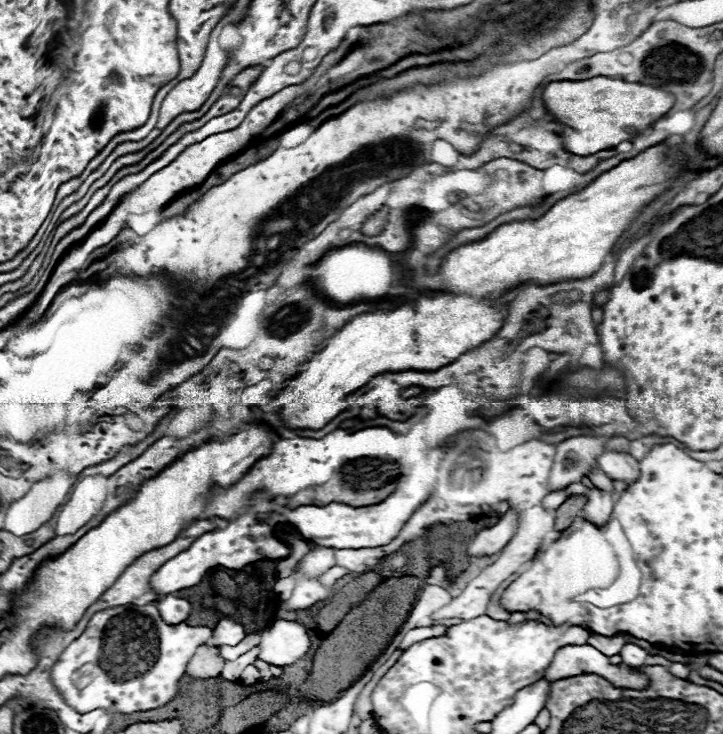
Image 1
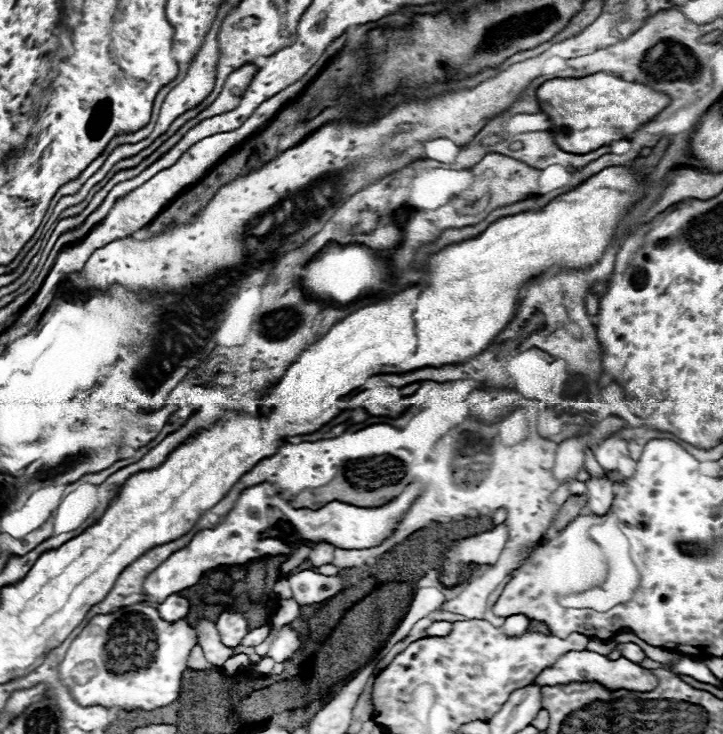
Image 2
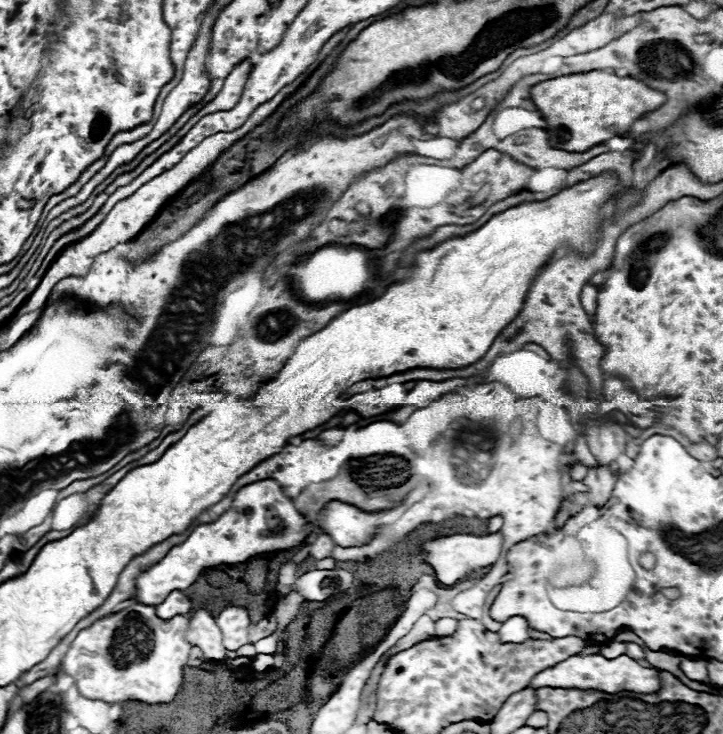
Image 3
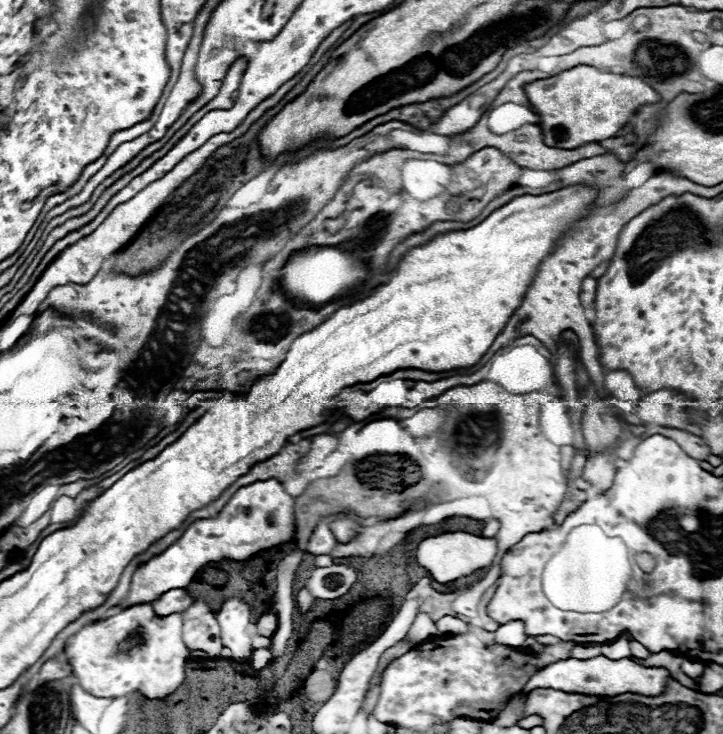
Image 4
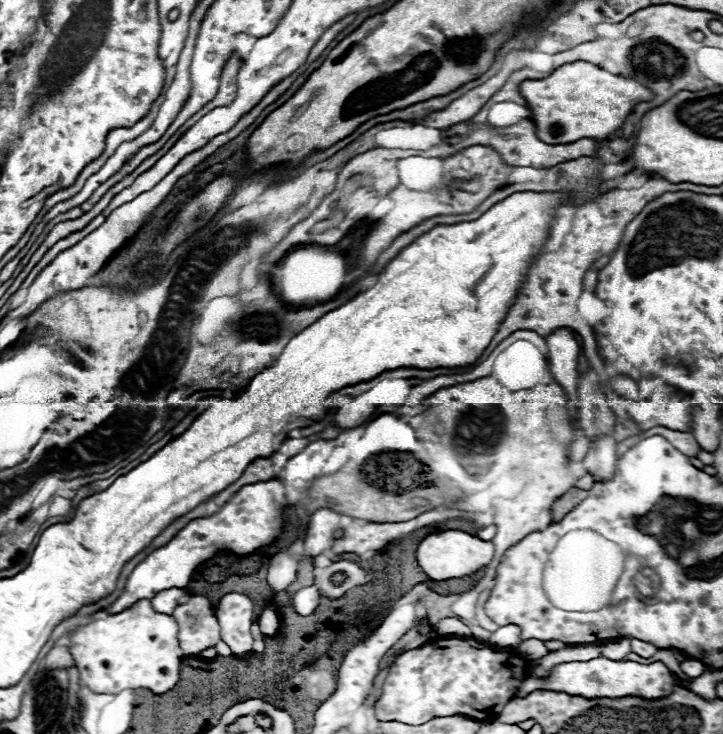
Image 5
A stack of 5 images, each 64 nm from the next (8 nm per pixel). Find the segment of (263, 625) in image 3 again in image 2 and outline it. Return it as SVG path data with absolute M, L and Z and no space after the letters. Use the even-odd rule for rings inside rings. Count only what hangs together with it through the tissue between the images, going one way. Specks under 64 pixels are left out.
M264 624L264 626L260 626L260 628L254 628L254 630L248 634L248 646L260 644L260 642L270 634L270 630L272 630L272 624Z

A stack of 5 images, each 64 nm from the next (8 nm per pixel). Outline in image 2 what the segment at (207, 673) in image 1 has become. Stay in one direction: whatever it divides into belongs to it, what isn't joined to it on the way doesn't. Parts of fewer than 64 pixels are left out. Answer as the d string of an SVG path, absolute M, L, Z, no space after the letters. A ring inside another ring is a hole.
M200 646L192 648L192 656L188 658L188 668L192 670L208 670L208 668L218 668L214 664L210 664L206 658L204 658L204 652Z

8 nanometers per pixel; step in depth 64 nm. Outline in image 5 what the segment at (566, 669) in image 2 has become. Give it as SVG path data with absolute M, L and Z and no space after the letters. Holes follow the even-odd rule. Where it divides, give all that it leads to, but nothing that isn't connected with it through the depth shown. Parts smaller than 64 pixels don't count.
M592 658L588 662L564 662L558 664L548 678L528 678L516 690L516 696L526 696L536 688L552 688L556 692L568 692L570 696L604 696L604 698L620 698L620 696L644 696L644 700L660 700L660 696L670 696L676 680L674 674L662 662L654 664L638 664L638 662L616 662L608 658Z

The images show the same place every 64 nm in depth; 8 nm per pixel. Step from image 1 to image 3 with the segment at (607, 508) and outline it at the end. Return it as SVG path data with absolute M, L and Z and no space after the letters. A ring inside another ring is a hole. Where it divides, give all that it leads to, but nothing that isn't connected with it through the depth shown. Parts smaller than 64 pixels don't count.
M596 466L596 468L588 468L588 474L586 474L586 478L582 482L590 488L588 490L590 504L600 506L610 498L616 476L612 474L610 466Z

